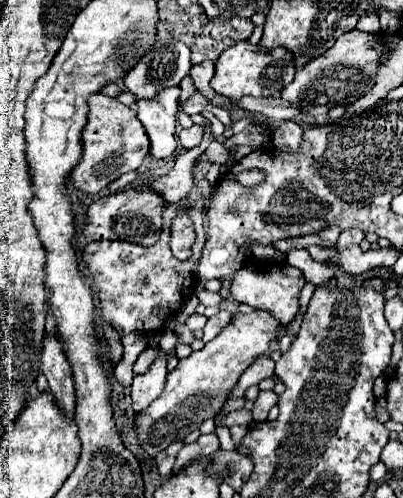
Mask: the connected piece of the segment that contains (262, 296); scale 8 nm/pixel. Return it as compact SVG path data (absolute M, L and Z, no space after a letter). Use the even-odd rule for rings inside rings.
M252 260L234 274L230 292L238 302L250 304L252 308L270 310L282 324L288 324L298 312L298 294L304 284L304 274L284 260Z

